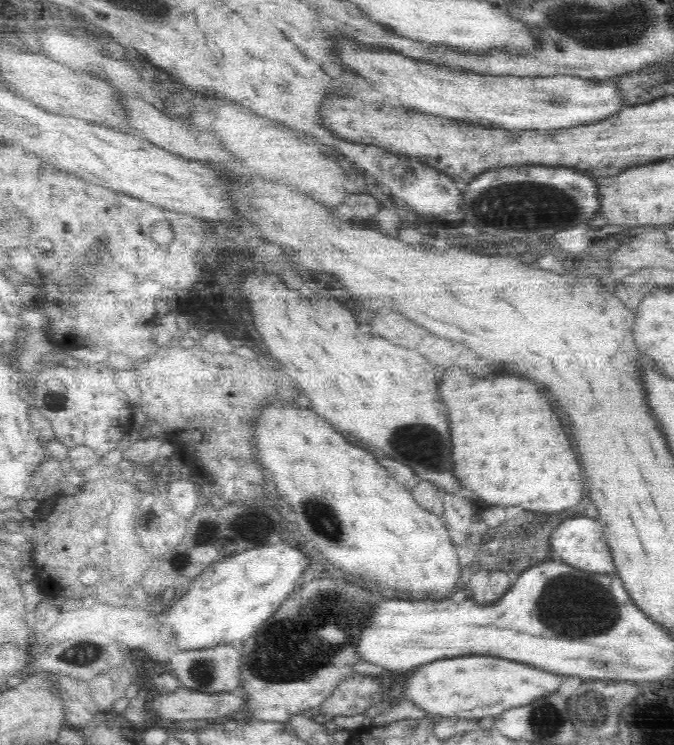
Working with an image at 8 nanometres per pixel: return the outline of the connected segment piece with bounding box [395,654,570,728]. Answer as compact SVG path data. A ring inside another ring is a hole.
M476 654L436 660L417 667L404 678L404 688L397 688L395 698L409 700L418 708L430 712L444 728L467 725L475 717L484 722L484 716L498 716L506 708L530 704L540 696L560 690L562 682L570 682L563 674L556 676L530 664Z

